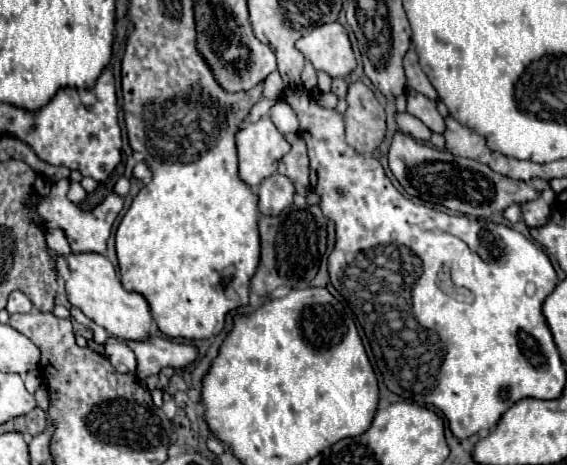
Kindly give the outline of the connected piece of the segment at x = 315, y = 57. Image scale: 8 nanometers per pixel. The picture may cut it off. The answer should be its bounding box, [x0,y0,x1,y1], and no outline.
[297,21,357,77]

